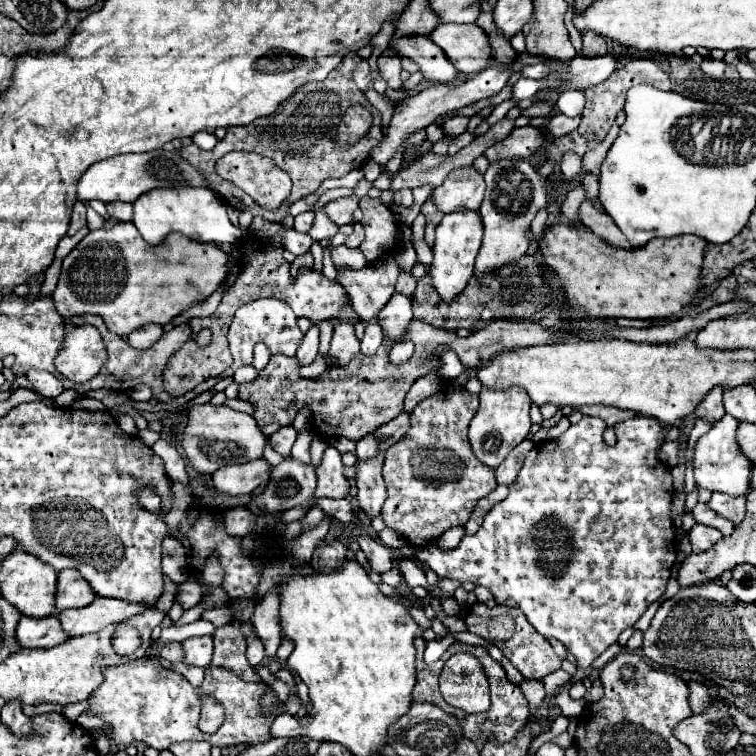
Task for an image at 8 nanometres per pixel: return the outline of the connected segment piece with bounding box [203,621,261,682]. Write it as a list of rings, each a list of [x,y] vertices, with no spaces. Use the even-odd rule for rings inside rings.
[[[231,621],[225,623],[221,627],[215,629],[213,633],[213,659],[209,663],[209,667],[203,667],[203,671],[211,669],[211,667],[223,667],[233,671],[239,679],[245,682],[259,682],[259,675],[253,671],[253,667],[247,661],[247,639],[241,633],[241,625],[239,621]]]

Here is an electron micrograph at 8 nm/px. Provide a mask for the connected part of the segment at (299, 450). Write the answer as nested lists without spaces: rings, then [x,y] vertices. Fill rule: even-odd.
[[[299,431],[297,435],[297,441],[295,441],[295,447],[291,451],[291,457],[299,463],[305,463],[305,465],[313,465],[311,463],[311,457],[309,457],[309,443],[313,439],[313,433],[311,431]]]

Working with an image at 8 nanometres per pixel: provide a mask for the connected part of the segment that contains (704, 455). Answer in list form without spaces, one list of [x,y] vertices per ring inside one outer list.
[[[725,415],[719,421],[715,421],[715,425],[711,427],[709,433],[705,433],[703,437],[697,439],[697,443],[693,447],[693,459],[691,459],[697,487],[709,489],[709,491],[721,491],[727,495],[745,495],[749,491],[751,461],[743,459],[743,453],[739,451],[739,445],[735,439],[737,425],[739,425],[739,421],[735,417]]]

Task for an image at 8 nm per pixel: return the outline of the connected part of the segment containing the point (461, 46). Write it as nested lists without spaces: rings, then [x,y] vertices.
[[[443,23],[429,35],[429,39],[437,43],[457,71],[465,75],[477,75],[493,63],[489,37],[477,23]]]

